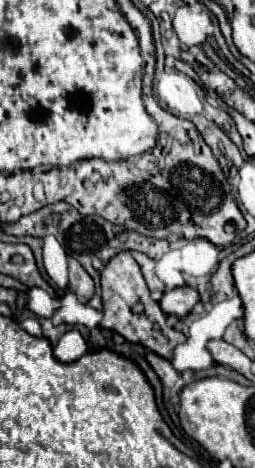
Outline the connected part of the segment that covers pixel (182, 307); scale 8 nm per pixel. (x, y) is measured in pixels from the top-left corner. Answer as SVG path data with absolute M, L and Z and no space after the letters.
M182 286L182 288L172 288L172 290L166 290L162 300L160 300L160 306L166 314L174 314L174 316L184 316L192 310L192 306L200 300L200 294L198 290L190 288L190 286Z

